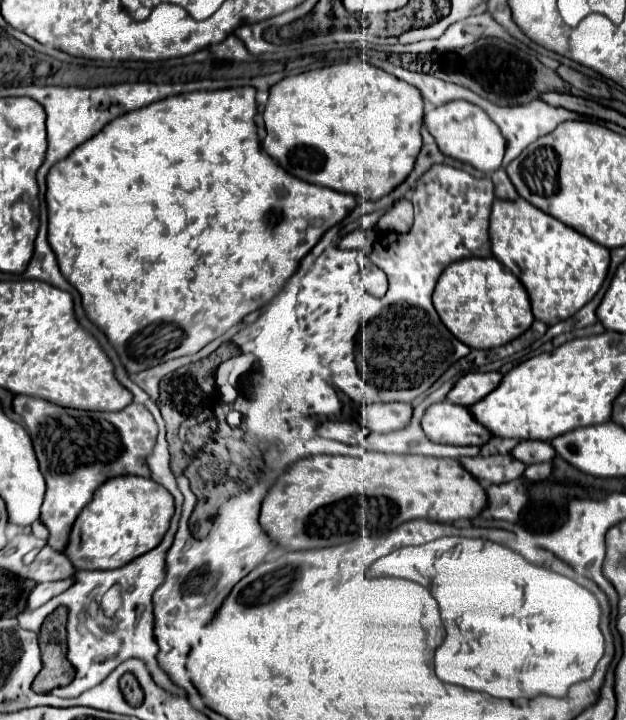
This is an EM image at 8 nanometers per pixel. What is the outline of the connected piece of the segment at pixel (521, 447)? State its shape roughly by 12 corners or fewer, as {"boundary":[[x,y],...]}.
{"boundary":[[519,442],[511,454],[525,464],[551,462],[551,442]]}

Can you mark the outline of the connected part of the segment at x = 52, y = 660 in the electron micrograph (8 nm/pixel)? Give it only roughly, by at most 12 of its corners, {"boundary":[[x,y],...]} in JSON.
{"boundary":[[67,608],[51,612],[39,632],[43,668],[33,690],[67,686]]}

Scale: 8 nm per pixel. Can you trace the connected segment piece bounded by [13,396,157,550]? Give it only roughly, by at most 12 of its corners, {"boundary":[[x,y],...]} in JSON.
{"boundary":[[15,396],[45,476],[49,546],[115,476],[151,476],[143,404],[85,412]]}

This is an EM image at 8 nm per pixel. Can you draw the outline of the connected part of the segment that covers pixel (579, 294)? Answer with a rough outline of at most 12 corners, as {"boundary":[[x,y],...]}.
{"boundary":[[523,198],[495,200],[493,256],[557,324],[601,288],[609,250]]}

